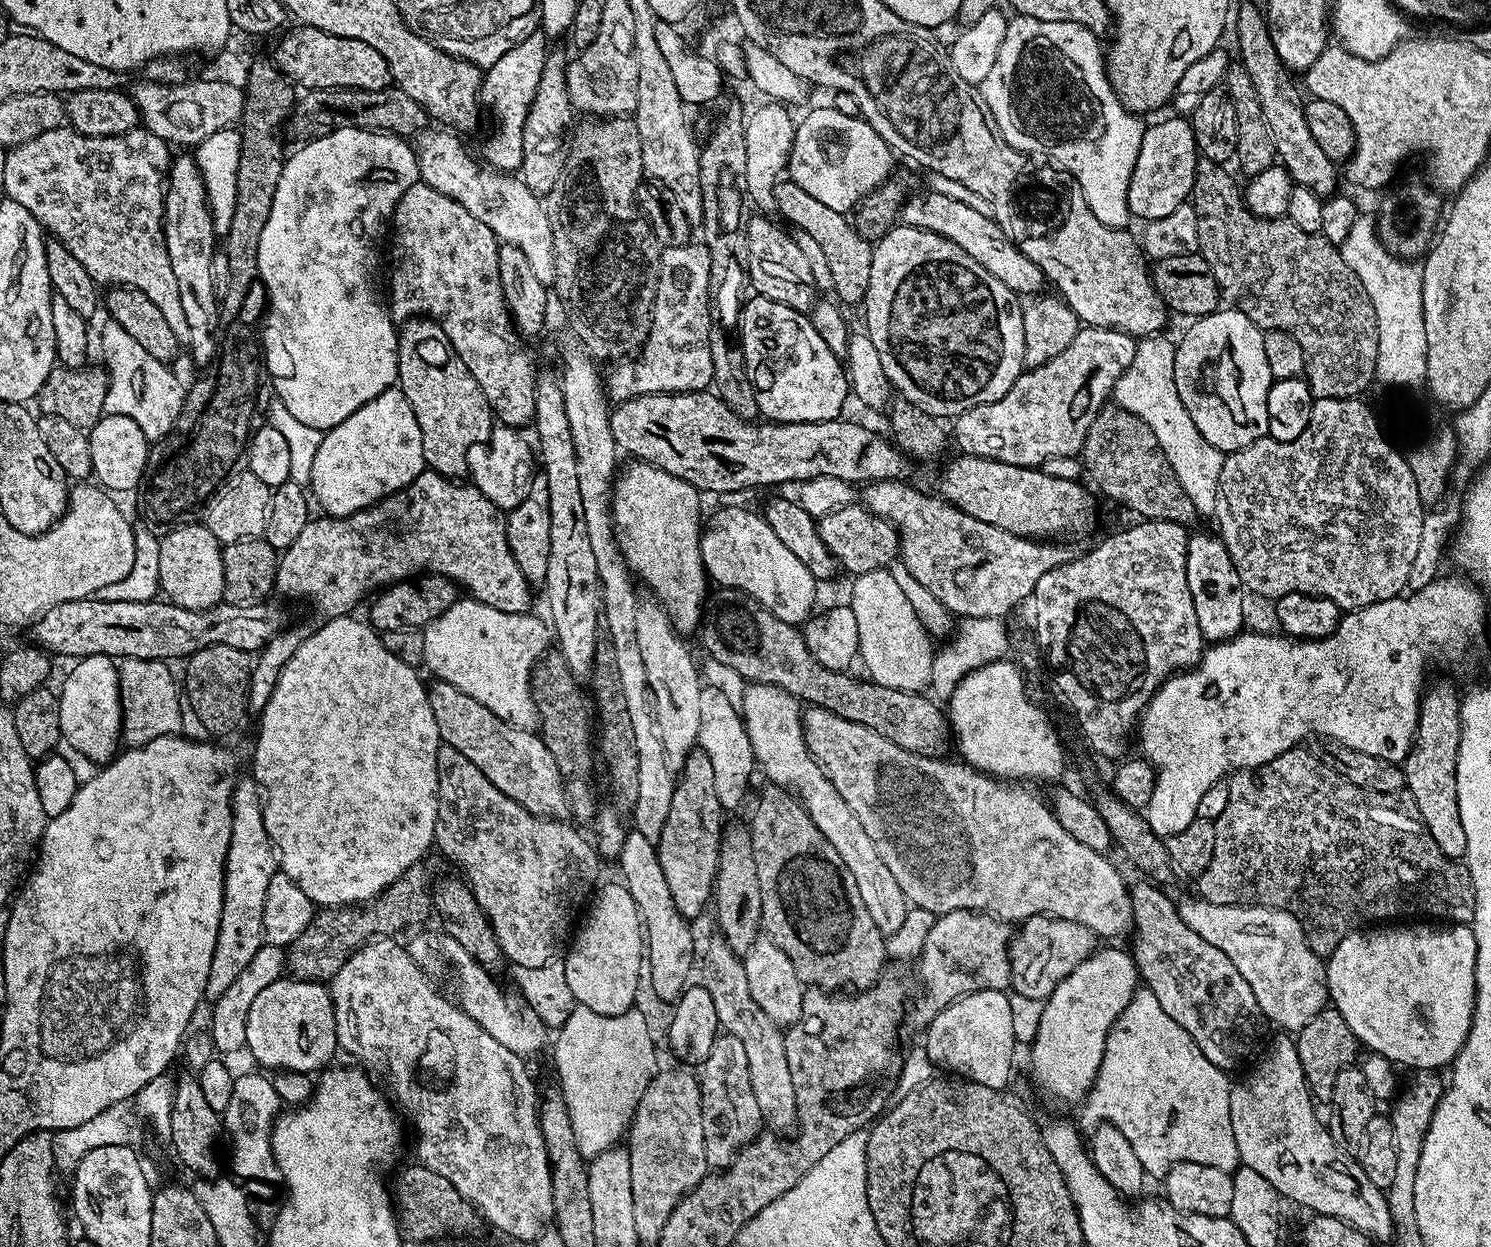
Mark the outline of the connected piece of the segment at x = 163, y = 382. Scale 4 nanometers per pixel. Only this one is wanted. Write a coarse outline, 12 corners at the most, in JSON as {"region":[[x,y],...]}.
{"region":[[116,320],[100,332],[105,413],[149,442],[180,417],[185,385]]}

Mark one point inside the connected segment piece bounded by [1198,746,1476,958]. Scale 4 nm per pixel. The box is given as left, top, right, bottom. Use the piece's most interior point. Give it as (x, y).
(1296, 836)

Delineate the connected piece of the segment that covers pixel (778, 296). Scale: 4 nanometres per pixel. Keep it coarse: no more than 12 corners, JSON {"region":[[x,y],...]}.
{"region":[[767,215],[749,219],[750,288],[808,314],[812,260]]}

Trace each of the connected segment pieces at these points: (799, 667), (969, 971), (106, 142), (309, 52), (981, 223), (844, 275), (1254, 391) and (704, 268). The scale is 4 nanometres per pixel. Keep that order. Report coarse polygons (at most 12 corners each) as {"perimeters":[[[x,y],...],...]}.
{"perimeters":[[[730,586],[705,607],[705,651],[748,682],[947,755],[933,697],[828,670],[803,631]],[[987,912],[937,915],[906,1024],[973,989],[1012,987],[1014,935]],[[143,126],[7,149],[7,199],[190,326],[164,237],[174,152]],[[307,26],[274,59],[301,89],[382,90],[386,58],[358,38]],[[942,192],[912,193],[901,223],[946,237],[1018,296],[1041,268],[989,213]],[[793,180],[774,186],[776,212],[820,247],[835,299],[859,305],[873,241],[845,213]],[[1246,314],[1199,317],[1174,386],[1225,454],[1268,430],[1274,379]],[[668,246],[652,325],[613,401],[713,383],[710,254]]]}

